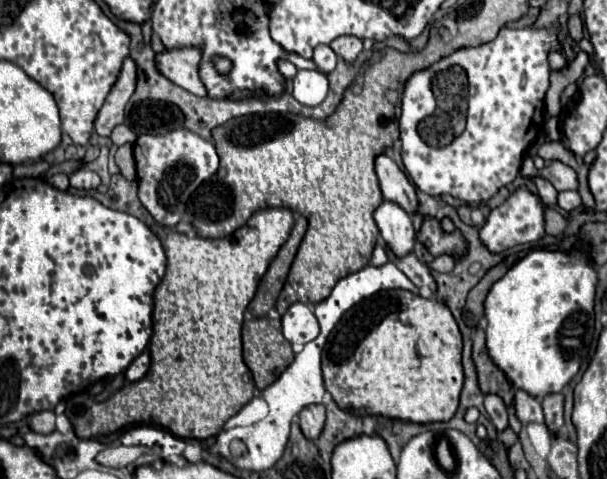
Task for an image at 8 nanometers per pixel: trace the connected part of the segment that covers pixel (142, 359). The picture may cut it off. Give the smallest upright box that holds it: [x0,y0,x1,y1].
[125,350,149,382]

